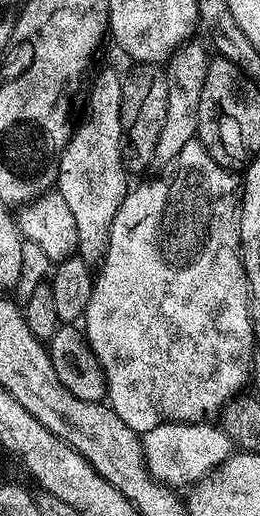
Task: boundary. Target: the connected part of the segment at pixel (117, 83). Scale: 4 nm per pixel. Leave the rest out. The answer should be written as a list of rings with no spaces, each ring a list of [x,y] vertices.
[[[106,70],[103,74],[95,73],[90,86],[90,99],[86,102],[86,119],[73,127],[68,144],[58,161],[58,181],[56,192],[68,200],[68,208],[76,219],[76,236],[78,237],[77,257],[91,264],[101,263],[108,252],[108,240],[112,232],[112,220],[116,220],[116,212],[120,212],[120,204],[126,199],[128,171],[122,164],[122,78]]]

